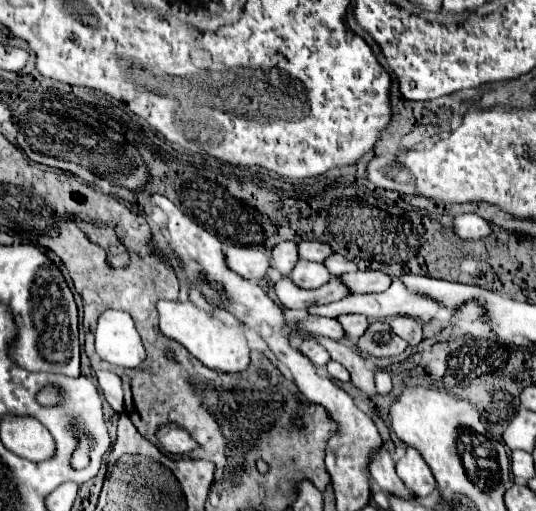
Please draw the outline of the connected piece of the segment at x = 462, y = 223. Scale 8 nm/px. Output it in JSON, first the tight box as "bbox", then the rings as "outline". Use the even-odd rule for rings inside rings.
{"bbox":[452,214,490,240],"outline":[[[460,214],[452,222],[452,230],[460,240],[478,240],[490,234],[490,224],[478,214]]]}

